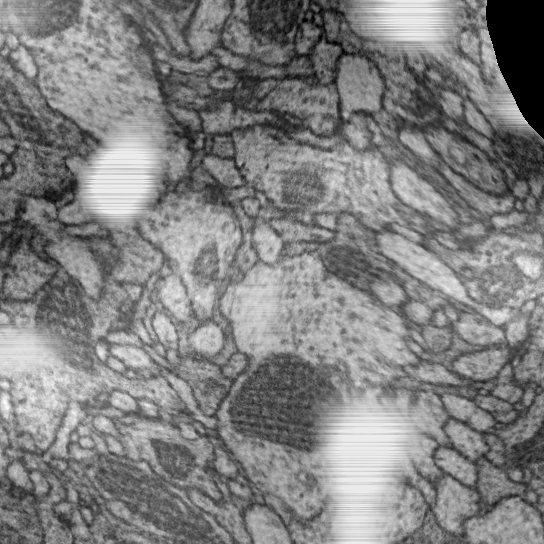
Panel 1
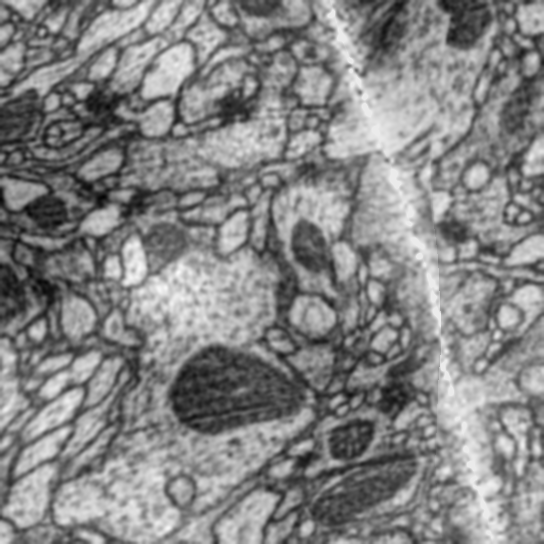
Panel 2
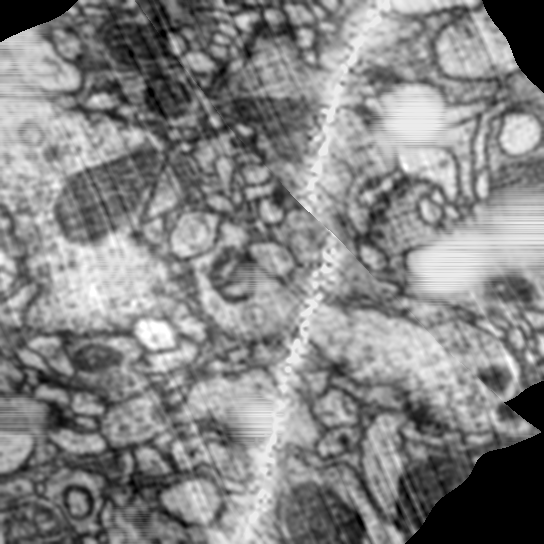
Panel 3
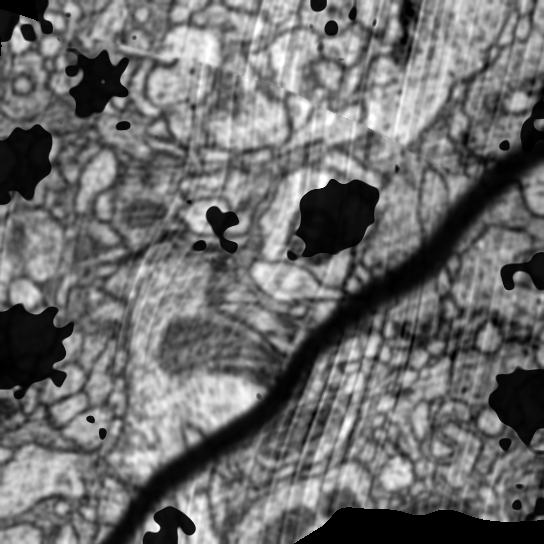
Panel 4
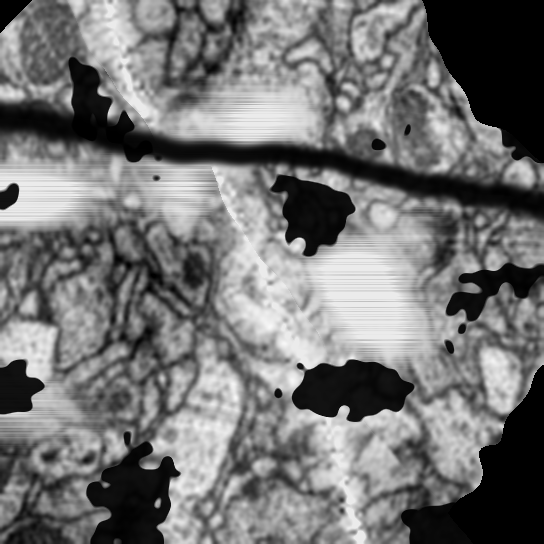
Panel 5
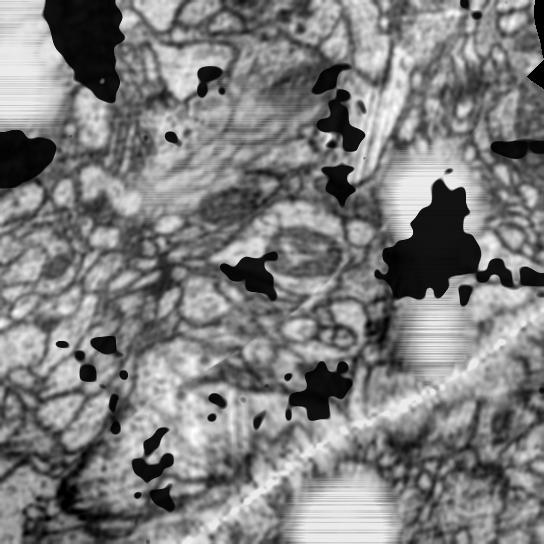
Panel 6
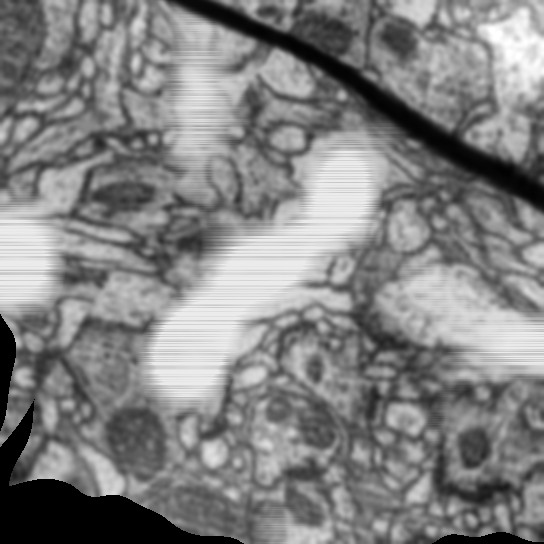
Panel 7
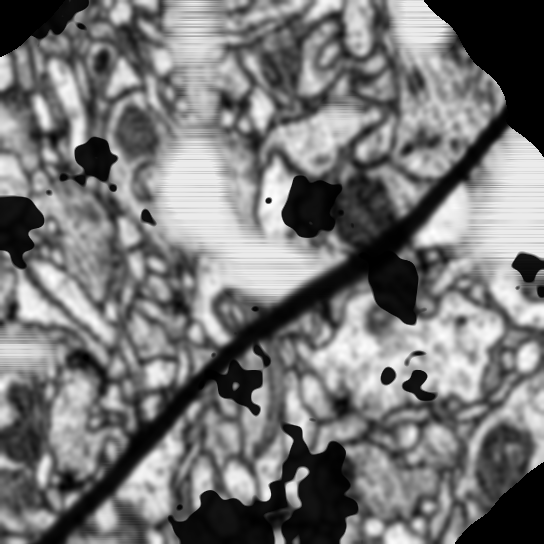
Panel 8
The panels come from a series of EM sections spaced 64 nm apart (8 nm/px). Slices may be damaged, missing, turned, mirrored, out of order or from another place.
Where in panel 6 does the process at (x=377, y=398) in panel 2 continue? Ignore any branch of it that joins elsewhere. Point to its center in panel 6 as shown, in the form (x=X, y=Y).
(x=325, y=465)

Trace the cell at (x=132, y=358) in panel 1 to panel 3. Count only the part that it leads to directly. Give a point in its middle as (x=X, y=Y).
(x=252, y=174)

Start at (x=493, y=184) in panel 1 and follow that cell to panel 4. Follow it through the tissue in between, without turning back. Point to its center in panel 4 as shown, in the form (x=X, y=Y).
(x=22, y=85)

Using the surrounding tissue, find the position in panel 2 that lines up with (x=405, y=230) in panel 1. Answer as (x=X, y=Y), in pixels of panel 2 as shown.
(x=120, y=192)

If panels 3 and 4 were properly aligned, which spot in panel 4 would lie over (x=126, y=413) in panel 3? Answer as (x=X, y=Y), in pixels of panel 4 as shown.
(x=132, y=149)

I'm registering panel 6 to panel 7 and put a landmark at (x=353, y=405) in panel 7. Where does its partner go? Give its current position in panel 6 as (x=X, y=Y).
(x=243, y=532)

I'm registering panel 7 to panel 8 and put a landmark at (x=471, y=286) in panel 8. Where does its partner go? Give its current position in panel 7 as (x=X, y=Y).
(x=480, y=11)

